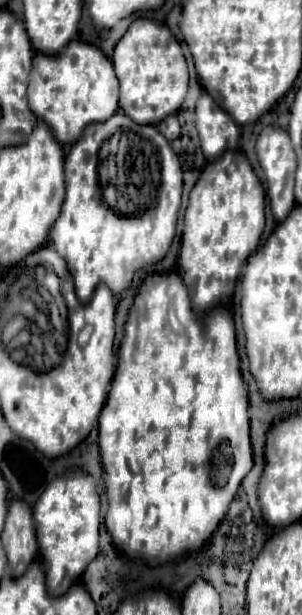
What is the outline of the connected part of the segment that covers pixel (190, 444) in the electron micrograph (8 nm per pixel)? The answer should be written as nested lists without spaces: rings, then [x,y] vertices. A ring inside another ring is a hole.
[[[179,273],[151,275],[143,281],[129,311],[119,365],[99,417],[99,451],[107,473],[105,493],[109,499],[105,527],[117,549],[147,565],[163,565],[183,553],[201,551],[227,515],[239,483],[253,467],[247,407],[231,313],[219,307],[207,315],[195,315]],[[221,443],[229,449],[233,463],[227,483],[217,487],[211,473],[213,453]]]

